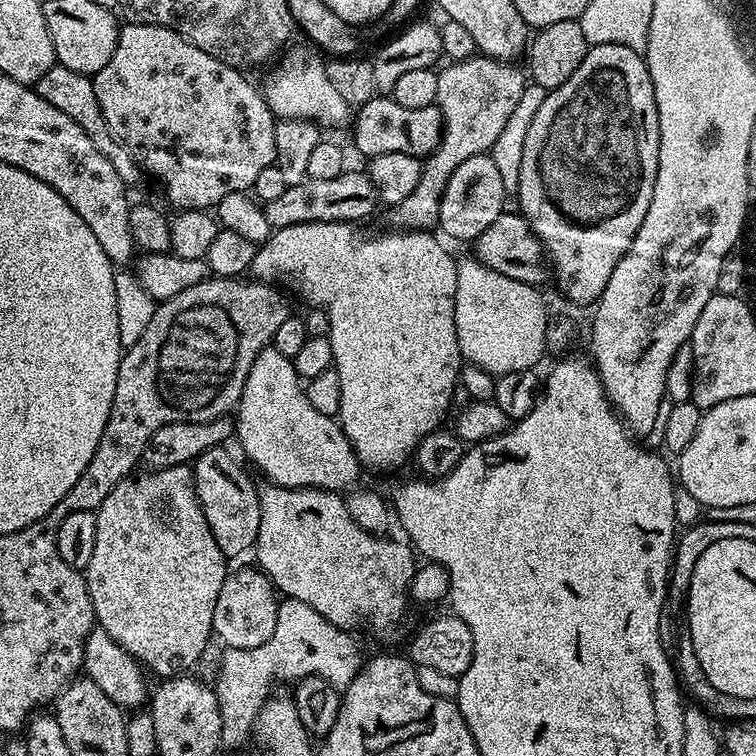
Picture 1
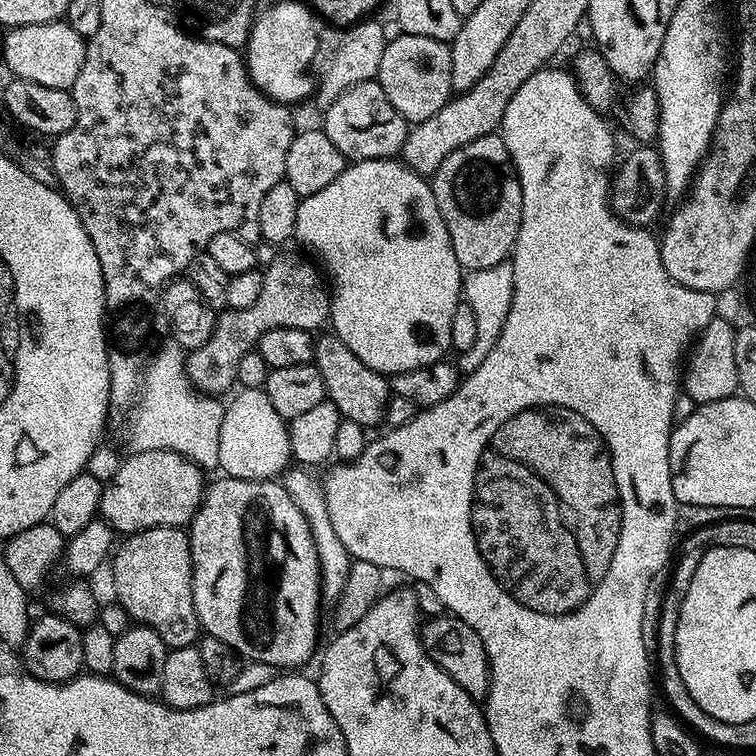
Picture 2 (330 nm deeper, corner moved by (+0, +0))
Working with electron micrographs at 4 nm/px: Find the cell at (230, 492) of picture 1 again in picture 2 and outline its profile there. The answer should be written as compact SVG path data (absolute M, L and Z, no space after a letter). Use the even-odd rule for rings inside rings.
M170 449L146 450L134 453L120 464L120 469L112 476L112 481L103 485L100 496L99 515L117 534L145 532L151 528L184 528L191 525L200 503L204 500L206 487L205 473L190 458Z

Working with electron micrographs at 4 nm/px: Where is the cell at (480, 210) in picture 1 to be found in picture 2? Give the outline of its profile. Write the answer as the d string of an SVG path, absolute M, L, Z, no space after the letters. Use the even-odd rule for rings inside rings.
M503 135L483 136L454 150L454 154L450 154L450 158L446 158L442 166L438 166L430 183L434 198L438 202L438 210L442 210L442 218L450 234L450 246L454 246L454 258L458 258L465 273L498 266L511 257L512 247L518 238L518 226L522 222L522 190L520 177L512 166Z

